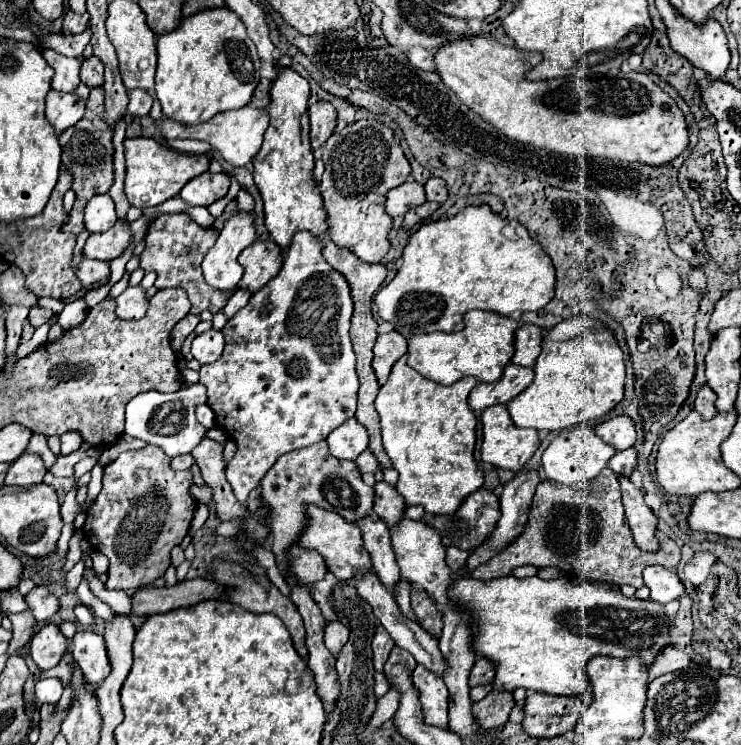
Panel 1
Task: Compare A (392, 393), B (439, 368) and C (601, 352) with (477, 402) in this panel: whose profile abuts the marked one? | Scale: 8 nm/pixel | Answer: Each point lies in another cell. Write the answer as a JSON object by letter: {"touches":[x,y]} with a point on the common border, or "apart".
{"A":{"touches":[468,396]},"B":{"touches":[499,379]},"C":{"touches":[529,385]}}

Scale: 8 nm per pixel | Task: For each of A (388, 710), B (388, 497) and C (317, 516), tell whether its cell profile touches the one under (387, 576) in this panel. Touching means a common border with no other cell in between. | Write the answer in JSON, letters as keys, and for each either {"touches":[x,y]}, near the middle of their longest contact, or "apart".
{"A":"apart","B":{"touches":[384,523]},"C":{"touches":[365,547]}}

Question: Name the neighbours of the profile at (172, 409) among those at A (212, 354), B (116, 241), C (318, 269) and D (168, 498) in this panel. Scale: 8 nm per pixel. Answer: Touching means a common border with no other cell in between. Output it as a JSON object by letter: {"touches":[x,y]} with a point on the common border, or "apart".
{"A":"apart","B":"apart","C":{"touches":[206,390]},"D":{"touches":[161,448]}}

